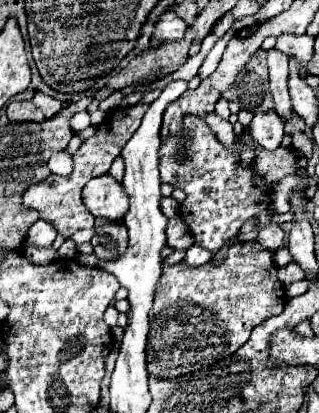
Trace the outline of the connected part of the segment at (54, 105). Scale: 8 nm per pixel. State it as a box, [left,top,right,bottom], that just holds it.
[33,93,61,119]

